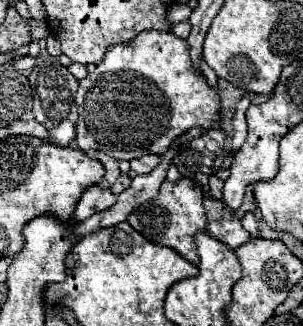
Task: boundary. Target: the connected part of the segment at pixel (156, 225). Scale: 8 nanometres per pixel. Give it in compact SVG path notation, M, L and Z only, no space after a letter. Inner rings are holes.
M181 178L175 184L165 180L159 188L157 198L139 206L131 214L129 224L137 232L141 232L149 242L173 248L173 250L177 250L179 256L183 256L191 264L195 264L195 266L199 264L199 254L197 254L197 246L195 246L193 238L197 232L207 232L207 214L203 208L203 192L193 180Z

